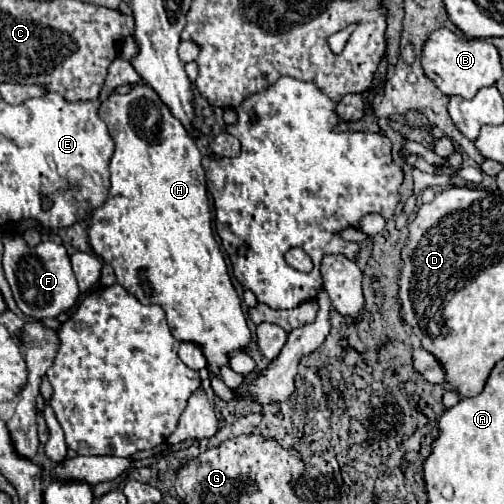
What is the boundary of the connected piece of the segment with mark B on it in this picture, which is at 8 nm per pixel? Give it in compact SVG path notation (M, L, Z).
M446 27L430 33L422 51L422 67L428 79L432 79L438 85L438 89L448 97L460 95L464 99L472 99L482 87L490 87L502 77L500 55L492 43L484 39L462 39Z

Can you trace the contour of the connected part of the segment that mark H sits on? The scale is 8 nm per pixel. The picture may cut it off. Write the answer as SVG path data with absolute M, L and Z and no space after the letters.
M146 83L132 85L132 89L126 95L112 93L108 99L104 99L100 103L98 115L106 123L106 127L110 131L110 137L112 137L116 147L114 147L114 153L112 153L112 159L110 159L110 183L112 185L108 189L108 199L100 207L96 207L92 211L90 223L88 223L88 229L86 229L90 247L94 249L94 253L98 257L102 257L106 263L112 265L118 283L126 291L130 291L130 295L134 295L142 305L160 305L166 311L166 319L170 323L170 331L172 331L174 339L178 339L178 341L196 341L198 345L202 345L204 347L204 355L208 359L208 369L218 375L218 369L222 365L228 365L226 353L228 351L236 351L236 349L244 349L250 343L252 335L250 335L250 329L246 325L246 315L244 315L244 311L240 307L240 297L234 291L234 285L230 281L224 255L222 255L220 245L218 245L218 241L214 239L214 233L212 233L212 213L210 213L208 195L206 195L206 177L204 177L204 169L202 169L202 153L198 151L194 139L186 133L184 125L170 113L170 109L162 103L158 93L152 87L148 87Z

